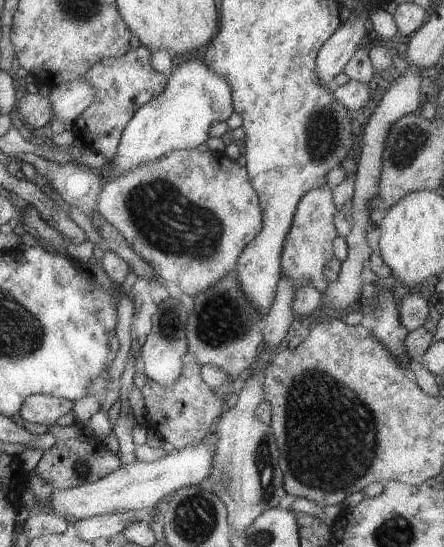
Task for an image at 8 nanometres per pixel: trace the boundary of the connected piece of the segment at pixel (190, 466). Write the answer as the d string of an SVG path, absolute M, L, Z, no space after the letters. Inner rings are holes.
M209 438L198 444L175 449L154 461L134 461L126 466L119 466L105 477L88 484L83 483L62 490L54 488L49 495L48 503L51 514L57 514L63 519L74 517L76 520L84 520L115 512L143 512L151 509L161 497L173 493L180 487L202 484L210 470L213 450L212 438Z

